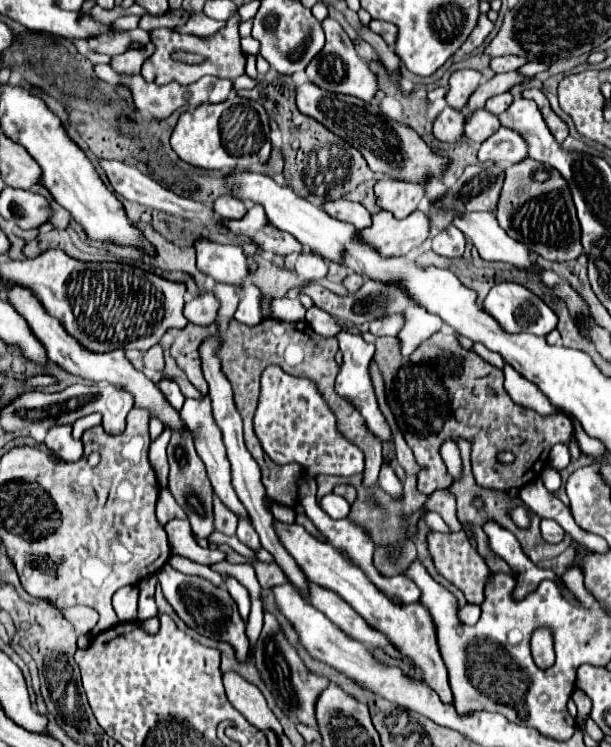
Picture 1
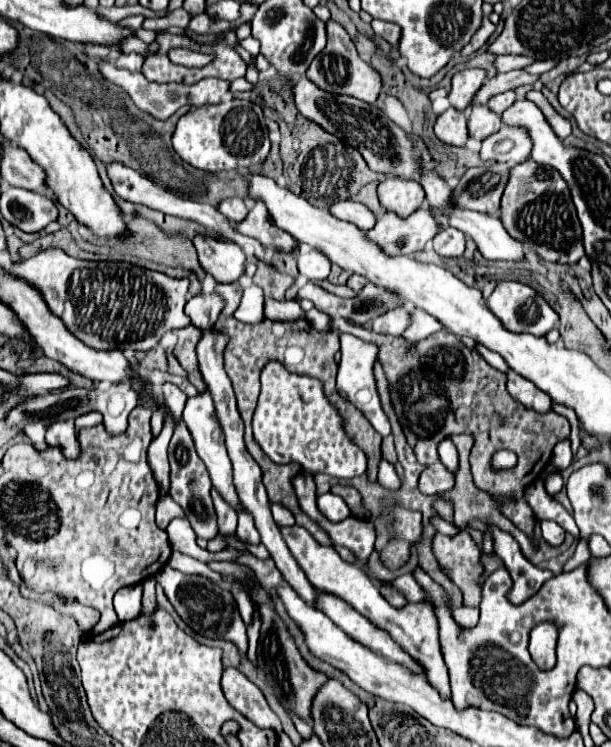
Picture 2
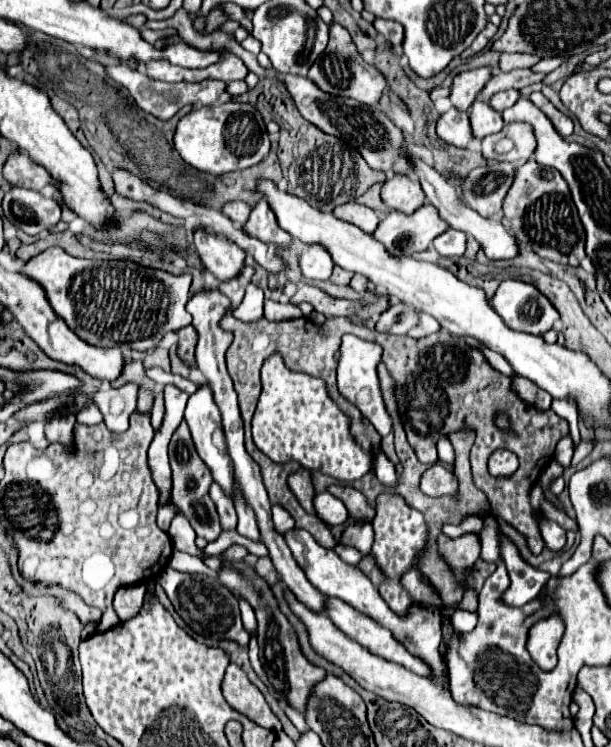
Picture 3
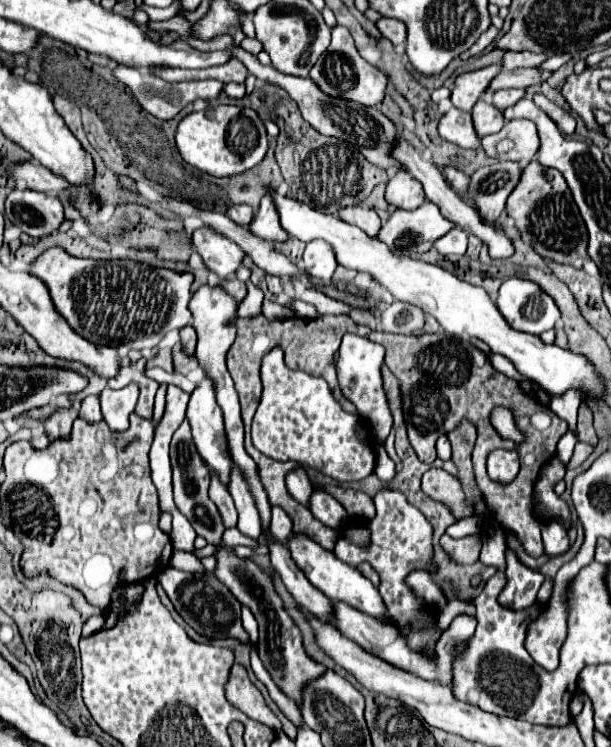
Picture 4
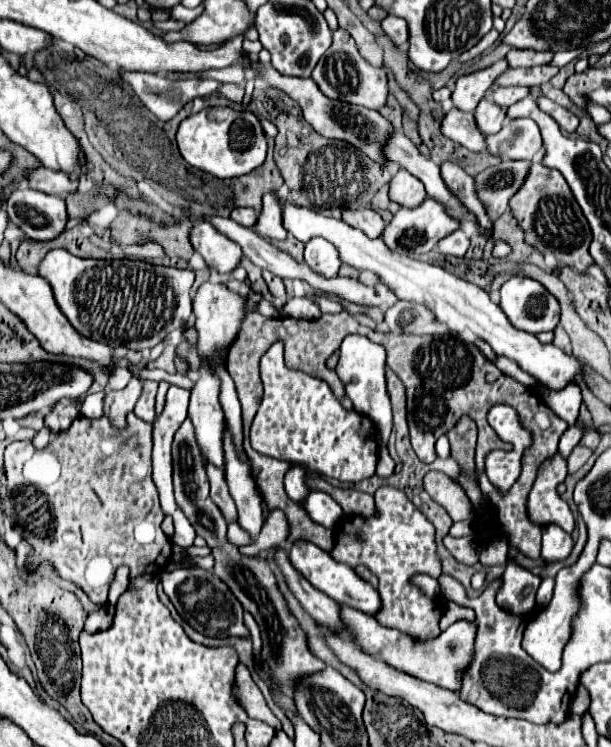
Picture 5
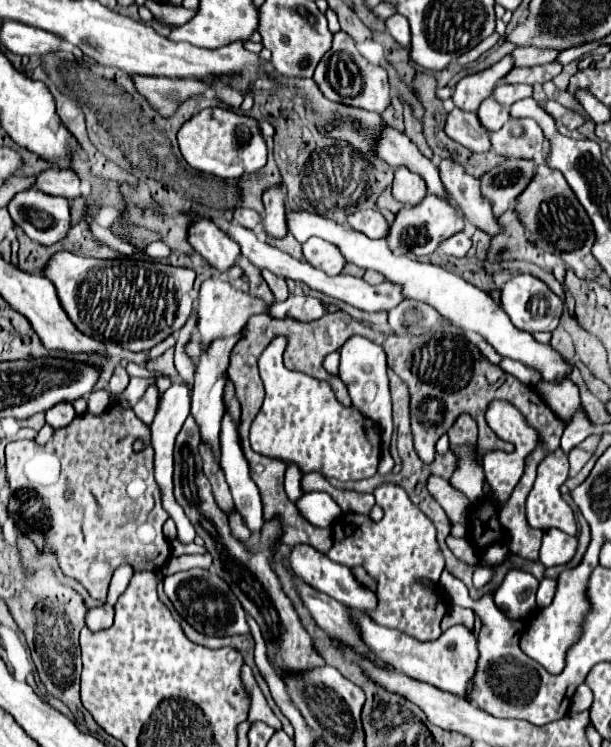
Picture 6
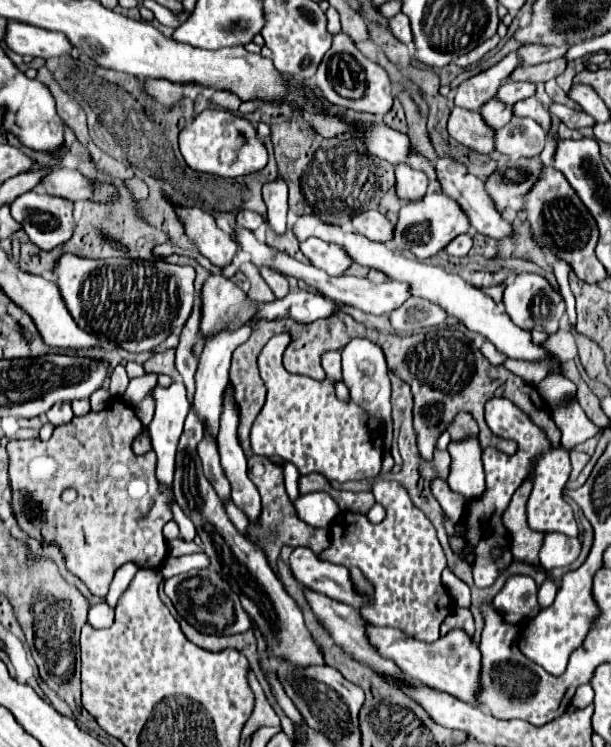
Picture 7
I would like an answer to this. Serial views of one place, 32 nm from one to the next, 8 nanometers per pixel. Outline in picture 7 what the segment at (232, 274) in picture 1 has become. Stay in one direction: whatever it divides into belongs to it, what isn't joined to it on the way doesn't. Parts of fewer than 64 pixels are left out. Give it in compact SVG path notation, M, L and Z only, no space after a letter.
M174 206L174 210L184 226L184 232L194 240L202 256L206 256L218 268L224 268L226 264L232 262L238 244L232 240L230 234L218 228L212 214L200 208L186 208L186 206Z

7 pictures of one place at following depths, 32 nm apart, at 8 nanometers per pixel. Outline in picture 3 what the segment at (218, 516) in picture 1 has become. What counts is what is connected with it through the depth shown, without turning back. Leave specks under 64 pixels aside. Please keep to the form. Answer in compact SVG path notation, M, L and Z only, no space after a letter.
M212 482L210 486L210 498L218 508L220 514L220 522L224 530L234 530L236 528L236 510L234 510L234 502L228 500L228 496L224 496L224 492L220 492L220 486L216 482Z

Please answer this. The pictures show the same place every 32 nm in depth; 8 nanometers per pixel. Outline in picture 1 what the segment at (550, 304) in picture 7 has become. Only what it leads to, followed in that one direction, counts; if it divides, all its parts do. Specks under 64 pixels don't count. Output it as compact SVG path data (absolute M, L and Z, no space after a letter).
M498 282L486 296L484 310L490 312L506 332L512 332L512 334L530 332L536 336L546 336L558 324L558 316L544 304L544 300L538 300L534 292L530 292L526 286L516 282Z

